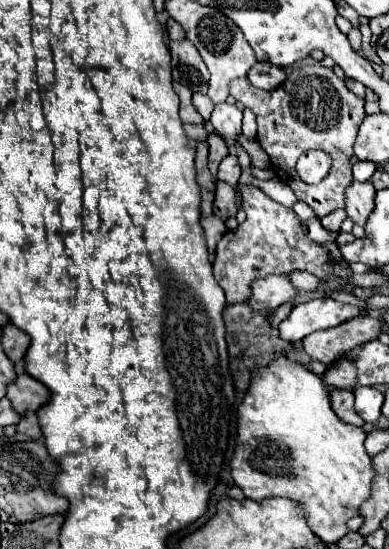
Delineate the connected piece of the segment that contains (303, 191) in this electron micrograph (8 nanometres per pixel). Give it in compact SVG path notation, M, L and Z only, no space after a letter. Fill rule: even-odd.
M318 62L294 68L284 84L270 92L252 86L246 78L236 78L230 82L230 94L256 114L256 140L268 154L276 176L292 188L296 198L306 202L316 218L324 218L332 210L344 208L344 190L352 184L352 146L358 126L366 116L364 100L348 92L344 80L340 80L332 68L324 68ZM310 148L332 154L332 170L318 184L306 184L296 174L296 160Z

